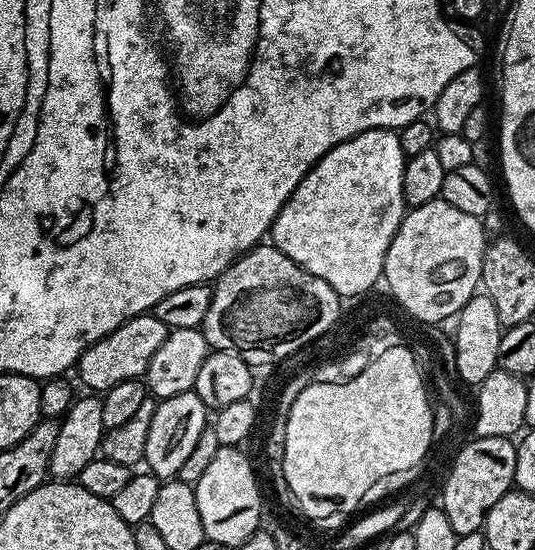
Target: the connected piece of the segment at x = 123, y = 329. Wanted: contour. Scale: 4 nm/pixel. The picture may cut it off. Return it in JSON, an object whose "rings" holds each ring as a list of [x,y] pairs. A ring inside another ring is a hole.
{"rings":[[[151,314],[133,316],[127,322],[123,322],[111,334],[99,338],[77,360],[75,373],[86,384],[88,391],[93,394],[104,394],[111,390],[111,386],[119,386],[119,382],[128,380],[140,380],[145,375],[147,366],[151,366],[151,357],[155,355],[155,350],[163,346],[163,342],[168,338],[170,328],[159,318]]]}

